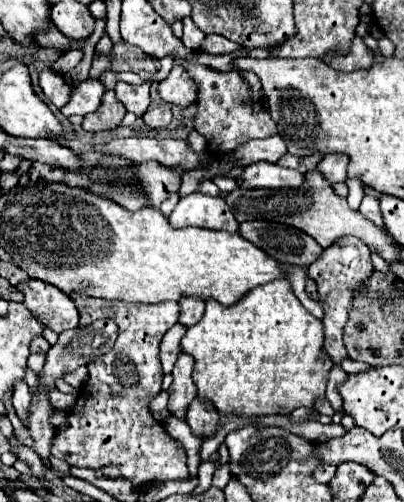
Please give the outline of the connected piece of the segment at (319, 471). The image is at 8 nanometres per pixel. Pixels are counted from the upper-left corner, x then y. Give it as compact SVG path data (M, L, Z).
M322 465L315 469L314 479L320 483L328 484L335 476L337 467L332 465Z

